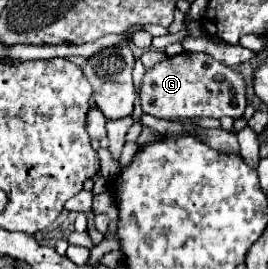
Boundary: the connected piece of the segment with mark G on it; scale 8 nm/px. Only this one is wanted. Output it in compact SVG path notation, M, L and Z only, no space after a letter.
M185 52L155 64L145 72L141 86L141 108L145 114L183 120L183 118L241 118L245 112L245 76L205 52Z

